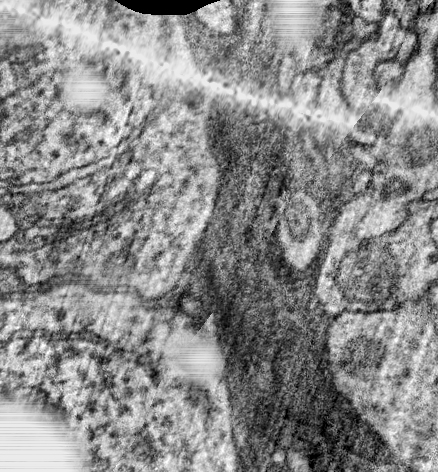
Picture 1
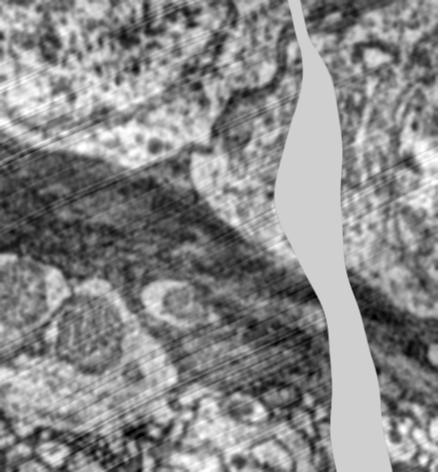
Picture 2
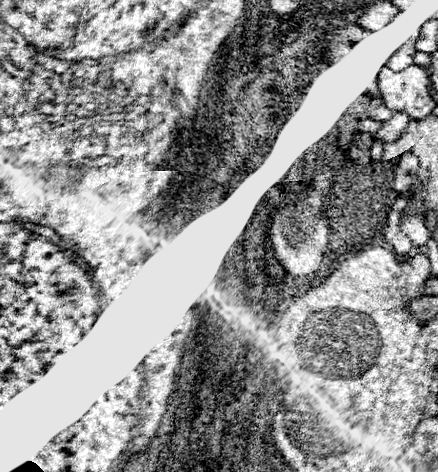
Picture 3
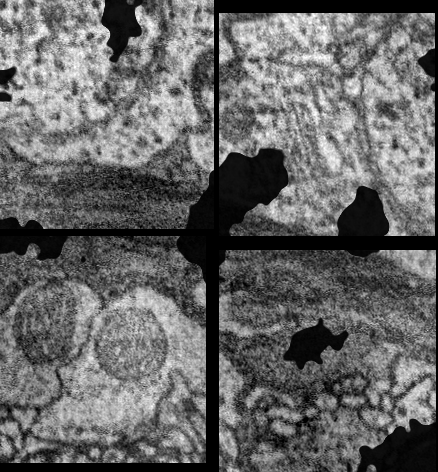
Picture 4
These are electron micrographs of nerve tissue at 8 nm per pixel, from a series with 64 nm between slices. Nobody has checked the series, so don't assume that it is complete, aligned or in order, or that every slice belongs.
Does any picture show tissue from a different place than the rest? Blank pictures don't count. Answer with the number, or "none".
none

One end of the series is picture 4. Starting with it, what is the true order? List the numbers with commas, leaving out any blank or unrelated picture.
4, 3, 2, 1

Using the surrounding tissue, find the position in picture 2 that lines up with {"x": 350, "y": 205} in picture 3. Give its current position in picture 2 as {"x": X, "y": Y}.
{"x": 221, "y": 355}

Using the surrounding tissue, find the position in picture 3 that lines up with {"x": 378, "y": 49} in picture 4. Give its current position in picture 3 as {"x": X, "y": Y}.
{"x": 26, "y": 26}

